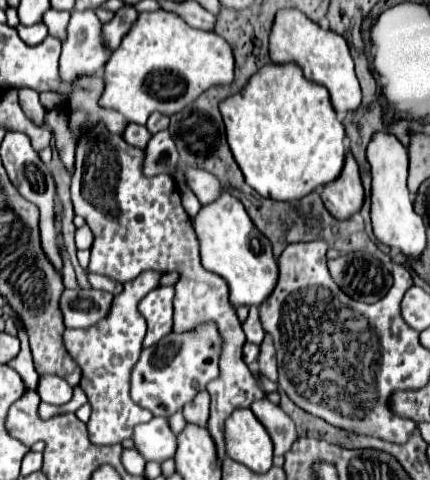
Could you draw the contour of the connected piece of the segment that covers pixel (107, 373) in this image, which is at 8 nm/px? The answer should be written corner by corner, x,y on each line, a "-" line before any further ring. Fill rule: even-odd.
143,272
135,280
125,282
121,294
113,298
113,306
109,314
97,322
97,326
89,326
89,330
73,330
67,328
63,334
63,346
67,354
81,368
79,388
87,394
87,402
91,404
91,418
87,422
89,438
93,444
109,446
121,444
121,440
131,438
133,428
141,422
149,422
153,414
141,406
137,406
129,396
129,376
141,354
141,342
145,338
145,320
141,318
137,304
141,298
159,286
159,272

